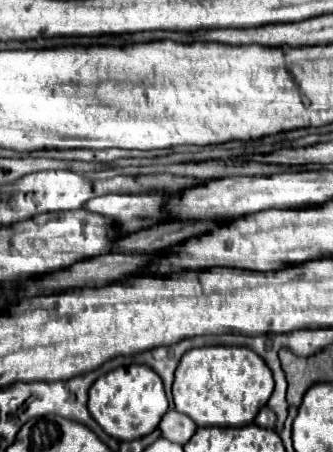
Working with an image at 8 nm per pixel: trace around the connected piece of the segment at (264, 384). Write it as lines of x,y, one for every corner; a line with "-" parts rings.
205,346
185,352
185,356
179,360
173,382
173,398
177,410
193,418
197,426
247,426
253,422
257,412
267,404
271,392
273,376
265,360
257,356
253,350
239,346

